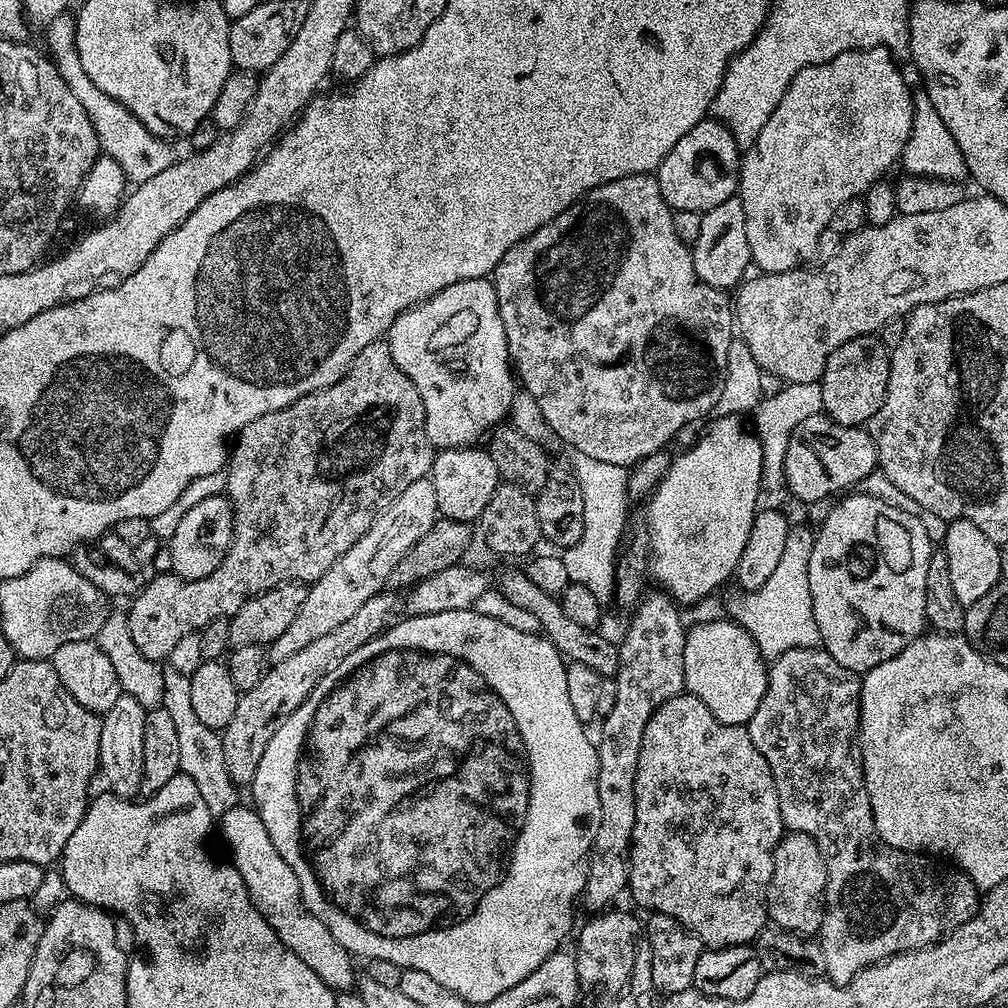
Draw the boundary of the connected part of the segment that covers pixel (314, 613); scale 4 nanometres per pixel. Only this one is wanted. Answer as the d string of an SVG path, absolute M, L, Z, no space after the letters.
M430 478L406 486L391 506L380 513L370 530L366 530L366 534L362 534L362 538L358 538L358 542L354 542L354 546L350 546L350 550L346 550L346 554L342 554L342 558L322 574L322 578L312 581L306 602L302 602L302 610L298 610L294 622L290 622L290 627L273 644L267 645L269 661L298 654L298 650L322 638L322 634L330 634L330 630L335 630L341 622L348 621L369 598L374 598L374 594L385 591L394 566L398 566L406 550L410 550L418 538L426 535L426 530L434 526L439 516L438 497L434 495L434 482Z

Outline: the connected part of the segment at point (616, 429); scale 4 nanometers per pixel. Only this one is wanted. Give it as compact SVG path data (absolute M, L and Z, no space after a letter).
M647 172L630 174L585 192L558 218L546 222L534 234L520 240L498 262L494 273L498 310L502 314L502 326L506 330L508 358L512 361L515 375L523 391L538 402L542 418L554 430L554 434L573 452L599 458L601 462L614 462L614 466L627 469L650 454L667 449L668 443L687 424L700 420L704 415L715 413L718 398L722 398L722 386L726 382L726 358L730 342L734 339L734 308L721 289L710 286L698 278L692 261L692 249L674 234L673 211L658 190L655 175Z

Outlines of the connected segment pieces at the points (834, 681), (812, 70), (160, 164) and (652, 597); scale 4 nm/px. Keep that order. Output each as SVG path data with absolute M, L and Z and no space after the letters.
M823 647L786 650L786 654L782 654L778 659L771 661L768 670L766 694L762 694L762 702L758 702L758 710L754 710L754 718L750 718L750 722L746 726L754 746L758 746L758 754L762 754L762 758L766 758L766 762L770 766L770 774L774 778L774 786L778 790L778 806L782 810L785 829L810 834L810 838L814 838L814 842L826 862L828 881L826 882L824 917L818 933L818 943L822 946L822 954L826 954L824 976L834 984L848 984L862 970L866 970L875 964L881 964L883 960L898 955L902 950L900 940L909 940L907 943L912 946L923 946L941 939L945 934L954 931L959 924L965 924L965 922L971 920L982 899L981 893L966 873L952 866L939 868L936 865L939 863L927 855L913 854L892 848L889 844L884 844L876 833L874 818L870 810L870 798L866 794L864 767L860 761L860 746L858 743L858 733L860 731L860 681L861 677L857 673L846 670L846 666L838 666L838 662L834 662L834 658L830 658L830 654L825 652Z
M855 48L849 52L838 54L830 62L815 64L809 68L798 70L798 74L790 82L786 94L782 94L782 102L774 106L774 114L762 126L762 134L758 134L754 150L743 153L740 166L740 186L738 195L742 202L742 210L746 210L746 242L750 242L750 254L752 264L761 273L765 272L785 272L791 268L799 268L811 256L817 255L816 247L818 238L824 228L831 225L834 218L834 210L842 206L842 202L850 202L863 197L871 184L877 183L892 168L892 163L899 161L904 154L906 138L910 138L910 126L912 125L912 98L913 89L908 89L908 84L904 81L904 76L900 73L900 68L896 65L897 57L889 52L887 48Z
M68 14L54 18L54 22L46 25L46 32L48 32L47 55L51 57L56 69L62 74L66 86L74 90L74 98L82 102L82 110L90 114L90 122L98 134L101 153L114 158L114 162L122 166L125 181L133 185L154 178L154 174L162 174L162 170L166 170L174 163L172 148L168 145L169 141L155 136L129 108L122 106L122 102L110 98L110 94L102 94L102 90L94 86L94 82L90 80L90 74L86 74L86 70L82 68L82 58L78 58L75 19Z
M663 590L655 591L635 605L636 613L624 637L618 640L618 668L614 677L618 695L614 710L603 717L601 724L604 725L600 728L600 740L598 736L596 744L600 821L588 855L588 873L582 893L582 904L584 900L589 908L587 911L592 914L605 911L613 905L610 903L616 895L628 887L628 849L632 847L634 828L634 778L646 722L650 722L654 710L658 710L662 702L685 691L682 654L686 623L671 595Z

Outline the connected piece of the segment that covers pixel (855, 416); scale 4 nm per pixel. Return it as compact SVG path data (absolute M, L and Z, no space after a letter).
M875 335L854 338L828 355L818 381L822 390L823 411L842 426L855 428L867 425L868 420L878 414L878 406L882 406L886 398L889 378L890 352L884 343Z

